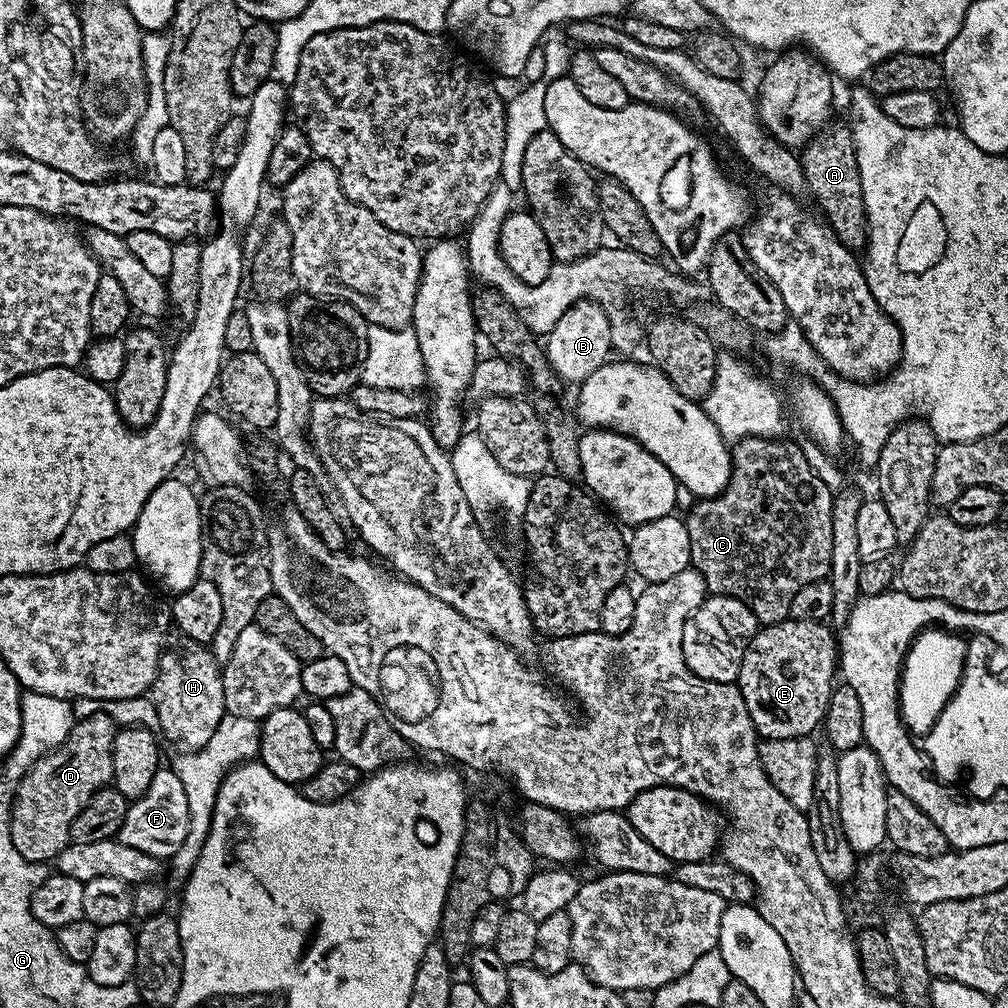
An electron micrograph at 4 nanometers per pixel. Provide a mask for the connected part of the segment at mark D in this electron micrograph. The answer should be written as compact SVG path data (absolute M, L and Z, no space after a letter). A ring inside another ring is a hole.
M96 712L85 720L77 719L63 744L48 752L41 760L33 762L32 769L20 779L12 801L10 838L14 842L14 850L18 850L22 858L32 864L48 864L55 861L57 854L70 843L70 826L74 818L78 818L82 806L90 802L98 789L112 784L112 751L117 731L118 724L104 712Z

